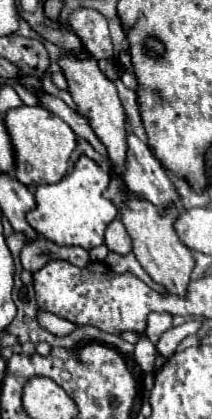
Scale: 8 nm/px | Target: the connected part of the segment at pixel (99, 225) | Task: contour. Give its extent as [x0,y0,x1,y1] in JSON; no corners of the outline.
[27,155,119,251]

